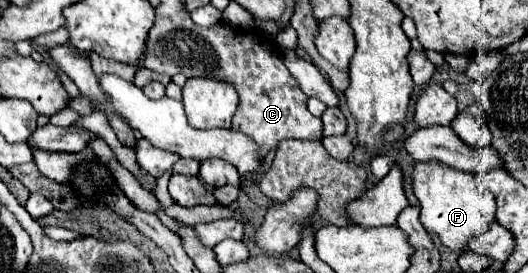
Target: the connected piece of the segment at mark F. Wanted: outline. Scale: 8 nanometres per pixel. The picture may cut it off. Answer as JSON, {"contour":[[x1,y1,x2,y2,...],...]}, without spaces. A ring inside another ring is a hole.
{"contour":[[417,161,413,167,413,193,419,199,419,221,431,233,435,231,443,245,453,251,467,249,467,243,481,229,495,221,495,197,485,189,475,173,449,169,439,161]]}

